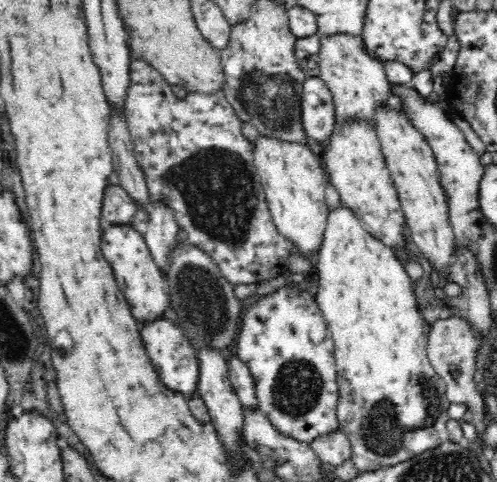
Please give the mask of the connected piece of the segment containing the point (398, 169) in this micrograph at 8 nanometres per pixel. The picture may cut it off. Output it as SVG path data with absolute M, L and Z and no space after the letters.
M387 103L380 107L375 131L404 211L408 236L436 272L449 272L454 259L454 231L448 220L448 201L439 180L437 160L428 141L406 119L402 109L396 112Z

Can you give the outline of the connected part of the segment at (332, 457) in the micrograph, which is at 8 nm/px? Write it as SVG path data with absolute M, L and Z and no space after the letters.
M337 429L330 434L322 434L310 442L312 450L323 463L340 466L352 456L349 438Z

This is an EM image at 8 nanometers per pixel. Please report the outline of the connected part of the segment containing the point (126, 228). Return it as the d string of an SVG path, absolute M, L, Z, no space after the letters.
M112 224L105 231L102 230L100 248L102 255L110 263L115 280L128 300L136 320L142 320L142 324L146 324L169 313L170 298L166 289L165 275L154 262L145 238L140 232L129 224Z

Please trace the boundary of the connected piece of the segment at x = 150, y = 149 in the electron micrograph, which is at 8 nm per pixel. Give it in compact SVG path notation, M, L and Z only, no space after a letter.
M132 59L129 78L123 114L133 138L136 160L150 191L151 204L164 201L174 211L179 228L186 232L186 242L204 249L230 284L259 285L284 274L288 256L299 253L299 250L274 226L261 178L254 166L254 145L243 135L243 122L226 100L224 91L188 93L185 99L178 99L160 72L138 59Z

